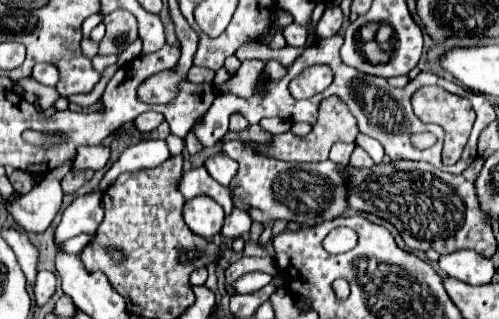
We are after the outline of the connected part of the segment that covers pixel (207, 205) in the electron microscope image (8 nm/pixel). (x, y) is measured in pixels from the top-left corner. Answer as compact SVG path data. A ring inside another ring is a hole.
M198 196L198 198L188 200L184 204L182 216L184 216L186 226L202 238L212 238L220 234L222 224L224 224L222 206L208 196Z

